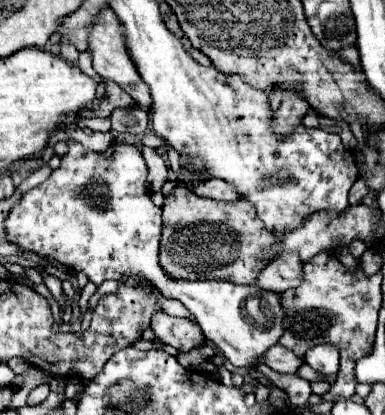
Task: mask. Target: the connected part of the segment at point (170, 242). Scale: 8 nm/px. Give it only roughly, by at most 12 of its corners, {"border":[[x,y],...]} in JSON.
{"border":[[176,186],[160,264],[174,278],[252,284],[280,238],[246,200]]}

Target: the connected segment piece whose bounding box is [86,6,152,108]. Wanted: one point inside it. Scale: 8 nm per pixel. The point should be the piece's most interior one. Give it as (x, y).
(106, 45)

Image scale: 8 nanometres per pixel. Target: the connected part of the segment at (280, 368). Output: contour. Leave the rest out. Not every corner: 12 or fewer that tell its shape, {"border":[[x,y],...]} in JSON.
{"border":[[272,346],[260,362],[280,374],[294,374],[305,363],[294,352]]}

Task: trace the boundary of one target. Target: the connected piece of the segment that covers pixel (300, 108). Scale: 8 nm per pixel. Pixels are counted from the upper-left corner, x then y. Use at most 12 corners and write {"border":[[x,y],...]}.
{"border":[[298,90],[268,92],[278,136],[288,134],[310,110]]}

